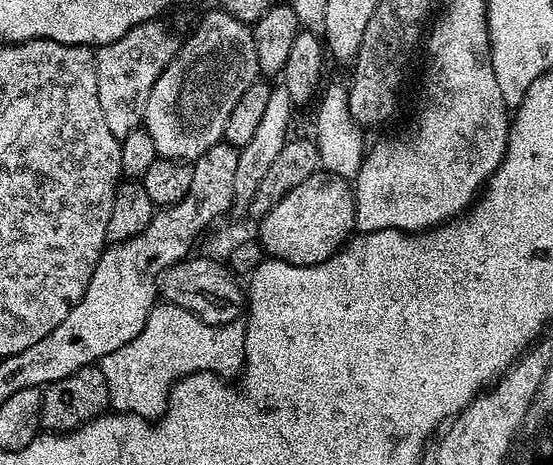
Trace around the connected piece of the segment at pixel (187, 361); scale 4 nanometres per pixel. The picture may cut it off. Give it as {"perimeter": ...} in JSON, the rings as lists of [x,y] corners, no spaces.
{"perimeter":[[[158,303],[148,315],[140,335],[124,343],[120,351],[104,355],[100,368],[108,383],[111,410],[158,419],[166,411],[170,389],[178,378],[189,373],[217,373],[223,379],[234,379],[245,364],[245,324],[207,325],[181,305]]]}

